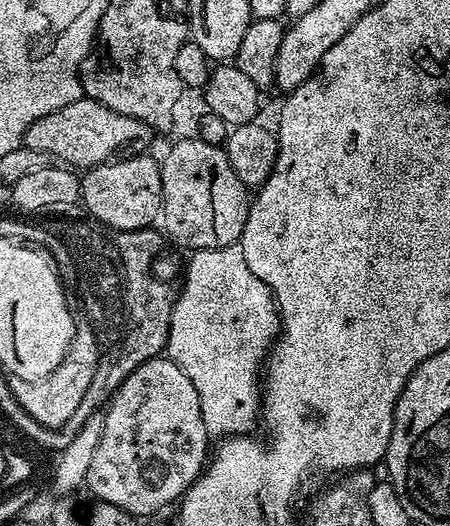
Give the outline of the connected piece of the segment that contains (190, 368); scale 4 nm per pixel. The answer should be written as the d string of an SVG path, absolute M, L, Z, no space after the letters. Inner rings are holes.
M239 243L221 248L198 248L191 253L188 260L188 269L182 272L182 287L176 297L176 305L172 307L172 317L170 318L170 330L168 331L168 346L166 349L170 359L194 382L194 390L198 390L198 402L202 406L202 422L206 422L206 430L209 437L227 438L230 436L246 436L253 431L252 427L257 427L262 416L262 369L268 359L268 353L272 351L272 345L276 343L281 335L280 331L280 310L276 306L276 299L272 297L271 290L246 266L246 254L242 254Z

